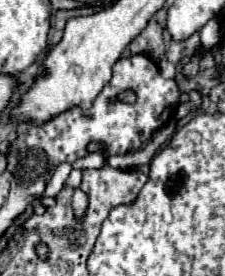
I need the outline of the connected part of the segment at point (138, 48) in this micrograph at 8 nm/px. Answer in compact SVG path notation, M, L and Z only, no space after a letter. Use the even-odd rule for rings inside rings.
M151 20L145 30L129 44L131 54L143 54L149 56L153 62L161 60L165 54L165 42L163 42L163 30L157 24L157 20Z

